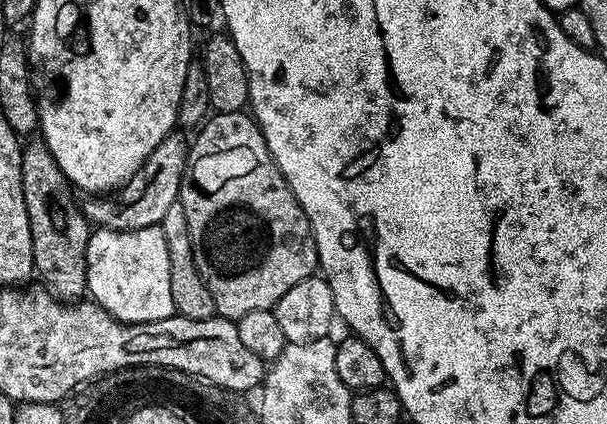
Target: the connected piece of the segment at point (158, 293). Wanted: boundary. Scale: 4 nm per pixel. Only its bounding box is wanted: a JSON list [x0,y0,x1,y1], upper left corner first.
[86,225,175,322]

